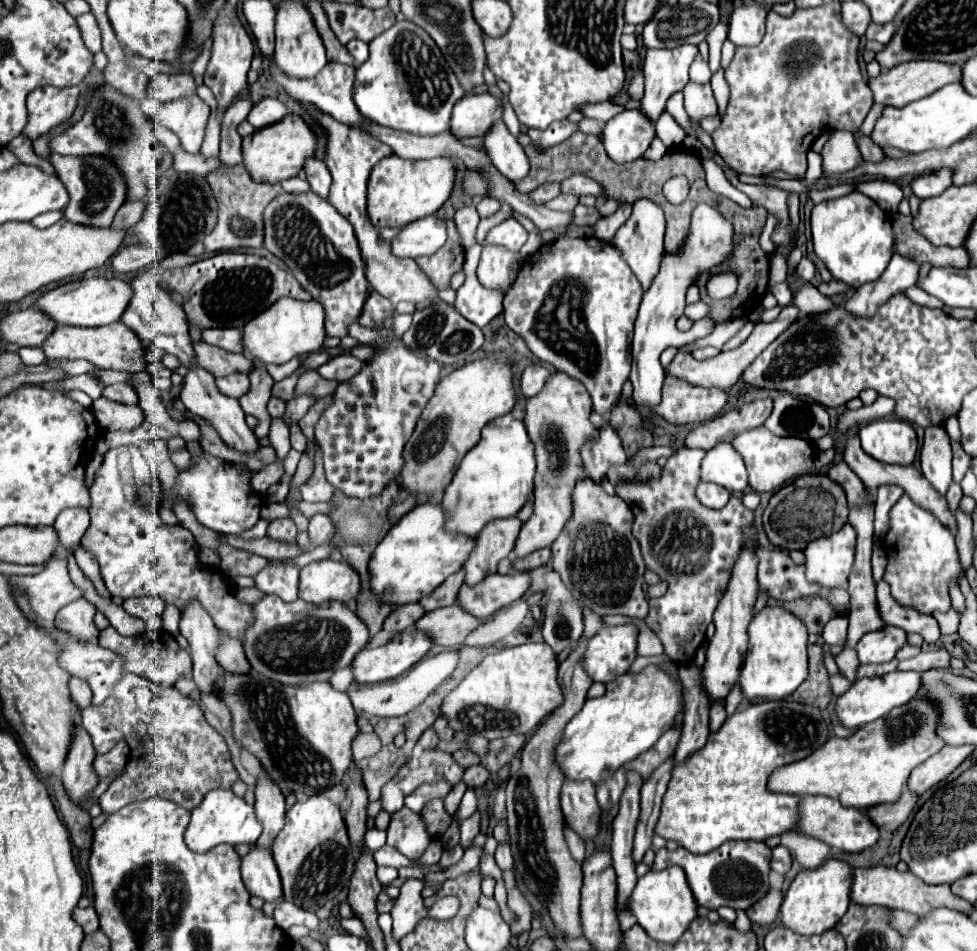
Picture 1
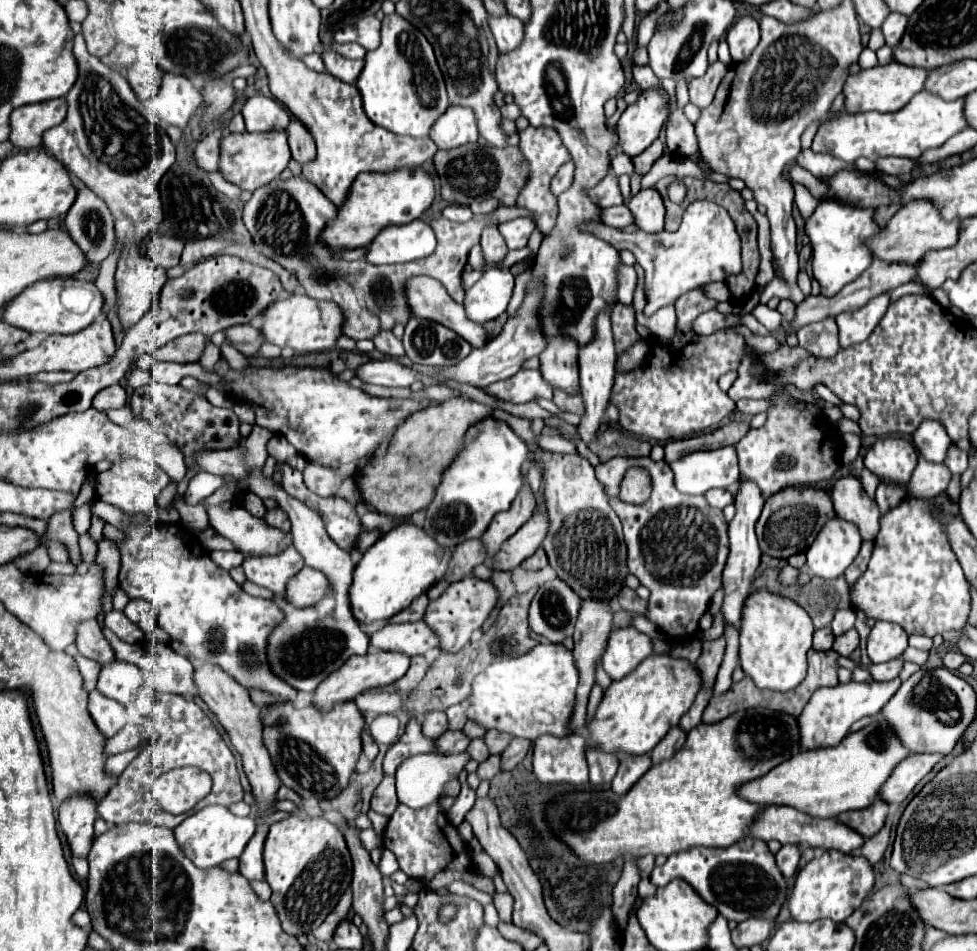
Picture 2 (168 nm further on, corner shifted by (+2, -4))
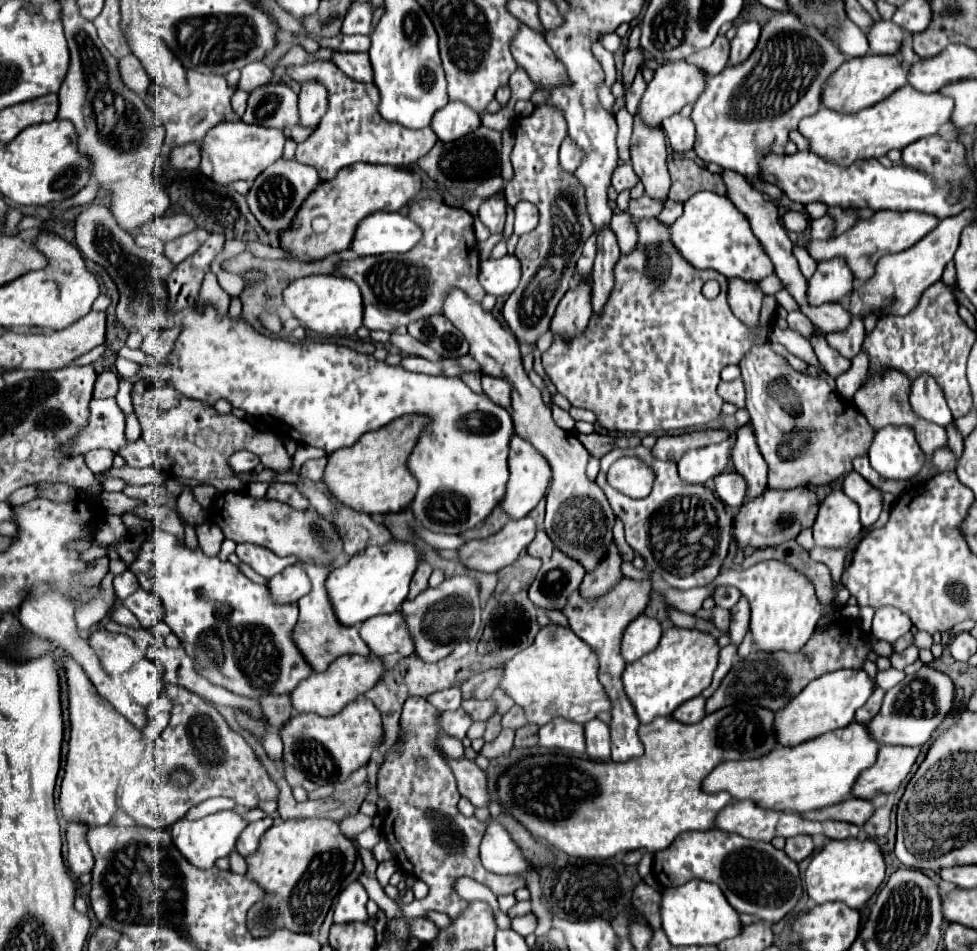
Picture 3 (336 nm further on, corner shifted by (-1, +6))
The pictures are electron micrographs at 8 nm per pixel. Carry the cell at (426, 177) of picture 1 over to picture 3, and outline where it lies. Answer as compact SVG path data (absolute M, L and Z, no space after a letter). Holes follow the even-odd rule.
M353 164L349 168L343 168L331 182L321 182L317 186L317 192L313 192L313 196L305 200L305 208L297 212L293 228L289 228L285 236L281 236L281 246L289 252L289 258L305 260L317 260L347 250L363 218L381 210L399 212L421 188L421 176L405 168L381 164ZM313 220L319 220L323 224L323 230L315 230Z

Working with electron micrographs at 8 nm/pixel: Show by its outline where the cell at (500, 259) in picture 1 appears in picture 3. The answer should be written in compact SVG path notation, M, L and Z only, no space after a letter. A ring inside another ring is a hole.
M491 196L479 208L479 218L491 230L491 234L501 234L505 226L505 200L503 196Z

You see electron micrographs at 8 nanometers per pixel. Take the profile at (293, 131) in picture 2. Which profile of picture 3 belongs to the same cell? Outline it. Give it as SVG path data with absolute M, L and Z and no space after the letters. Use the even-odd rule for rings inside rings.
M309 82L299 92L299 124L305 128L317 128L321 116L327 112L325 88Z

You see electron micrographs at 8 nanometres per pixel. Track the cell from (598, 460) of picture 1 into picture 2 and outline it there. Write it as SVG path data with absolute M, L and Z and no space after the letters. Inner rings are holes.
M598 314L598 340L590 342L590 346L586 346L586 350L580 350L580 388L582 388L586 414L582 416L578 434L586 444L598 436L600 418L604 414L604 408L608 406L610 390L614 384L614 364L616 364L616 350L614 350L614 340L612 340L610 314Z

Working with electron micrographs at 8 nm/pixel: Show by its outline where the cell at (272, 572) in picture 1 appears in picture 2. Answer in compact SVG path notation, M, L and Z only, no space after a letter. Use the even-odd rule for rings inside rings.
M288 546L278 556L248 556L244 558L242 568L250 582L268 588L274 594L284 594L286 582L304 568L304 562L294 546Z

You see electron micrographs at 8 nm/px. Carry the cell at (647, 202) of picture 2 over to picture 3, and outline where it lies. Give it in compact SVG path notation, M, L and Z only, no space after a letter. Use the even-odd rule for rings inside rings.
M635 116L635 128L631 136L631 162L635 174L645 186L645 196L653 200L667 200L669 172L667 172L667 144L661 128L647 128Z

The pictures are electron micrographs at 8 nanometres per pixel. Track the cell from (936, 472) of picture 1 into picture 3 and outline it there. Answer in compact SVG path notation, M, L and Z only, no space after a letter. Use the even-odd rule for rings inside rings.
M923 376L921 380L915 380L909 398L913 412L923 420L939 426L949 426L953 422L943 392L941 388L937 388L937 382L931 376Z

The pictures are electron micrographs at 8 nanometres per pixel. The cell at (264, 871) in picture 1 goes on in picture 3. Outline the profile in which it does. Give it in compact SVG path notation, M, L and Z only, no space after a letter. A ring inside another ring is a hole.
M261 818L261 820L257 820L257 822L251 822L251 824L245 828L245 832L239 836L235 850L237 850L243 858L251 856L251 854L259 848L261 836L267 832L267 828L269 828L271 824L273 824L271 818Z

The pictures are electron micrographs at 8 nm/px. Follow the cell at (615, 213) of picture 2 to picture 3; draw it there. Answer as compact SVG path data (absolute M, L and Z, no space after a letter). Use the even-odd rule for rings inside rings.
M641 196L637 200L629 200L629 208L627 212L639 222L641 218L651 218L651 216L657 216L663 208L663 202L657 204L657 200L649 200L647 196Z

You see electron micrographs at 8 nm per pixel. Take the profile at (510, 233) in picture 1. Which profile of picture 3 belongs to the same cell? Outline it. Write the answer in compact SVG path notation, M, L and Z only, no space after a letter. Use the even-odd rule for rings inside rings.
M519 202L515 206L515 234L527 234L531 232L539 222L539 212L537 206L533 206L531 202Z

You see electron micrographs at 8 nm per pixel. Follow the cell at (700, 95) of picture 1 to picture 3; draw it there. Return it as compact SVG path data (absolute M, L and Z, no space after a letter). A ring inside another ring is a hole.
M717 36L709 48L689 56L689 64L697 66L705 76L717 76L727 66L727 62L729 62L729 40L725 36Z

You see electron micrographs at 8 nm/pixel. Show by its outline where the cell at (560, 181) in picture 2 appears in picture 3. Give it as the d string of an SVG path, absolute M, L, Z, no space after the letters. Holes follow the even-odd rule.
M565 138L561 144L561 152L559 152L559 162L561 162L563 170L575 172L577 160L581 160L581 152L577 152L577 148L573 148L573 142L569 142L569 138Z

